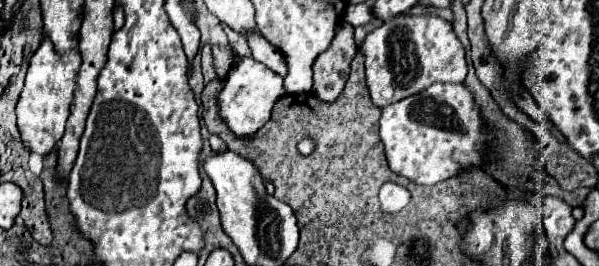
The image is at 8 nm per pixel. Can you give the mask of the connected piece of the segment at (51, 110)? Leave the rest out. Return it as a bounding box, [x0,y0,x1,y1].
[17,39,81,157]

